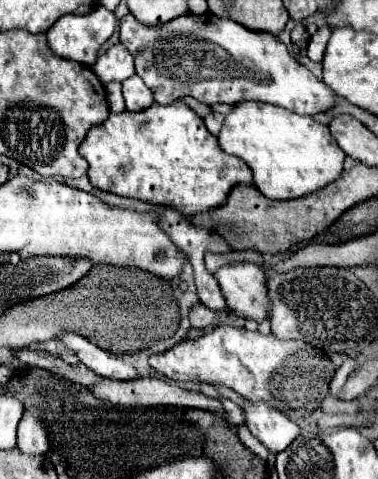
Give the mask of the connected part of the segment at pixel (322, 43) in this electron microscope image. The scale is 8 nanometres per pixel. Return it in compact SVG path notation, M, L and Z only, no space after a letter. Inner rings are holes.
M319 27L319 31L311 37L309 47L307 47L307 53L309 53L309 59L311 61L317 61L319 63L323 59L329 37L331 37L331 29L329 27Z

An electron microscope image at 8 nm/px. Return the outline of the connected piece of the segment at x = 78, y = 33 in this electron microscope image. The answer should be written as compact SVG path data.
M97 5L91 13L61 17L47 31L47 41L49 41L49 47L53 49L55 55L71 59L71 61L77 61L77 63L83 63L83 65L95 65L97 51L113 35L115 25L117 25L115 15L111 11L107 11L107 9L103 9L103 5Z

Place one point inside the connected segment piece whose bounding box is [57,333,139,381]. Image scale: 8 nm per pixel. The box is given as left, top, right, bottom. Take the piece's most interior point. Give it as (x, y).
(109, 366)

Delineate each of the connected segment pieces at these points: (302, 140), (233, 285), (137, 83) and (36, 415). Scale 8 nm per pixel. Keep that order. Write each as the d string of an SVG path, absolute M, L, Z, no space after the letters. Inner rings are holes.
M243 101L225 117L223 129L219 133L219 145L225 153L241 157L251 167L255 187L269 199L297 199L319 191L321 187L333 183L341 175L343 161L347 157L345 151L333 139L327 125L317 123L309 115L297 115L287 109L279 109L277 105L257 101Z
M229 263L215 273L227 307L245 317L261 323L269 317L271 301L267 293L265 273L255 263Z
M133 75L121 83L125 107L129 111L143 111L153 103L153 93L147 89L147 85L141 81L139 75Z
M27 409L17 427L17 447L21 453L47 453L49 441L41 409Z

